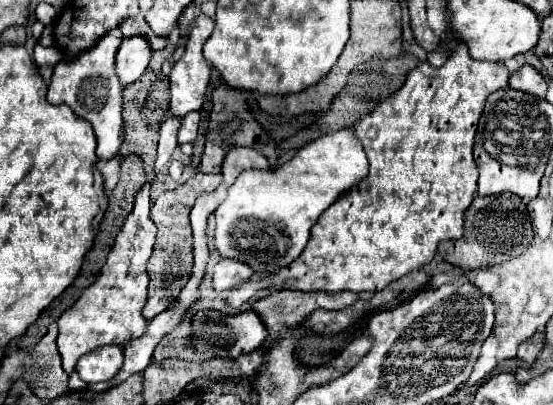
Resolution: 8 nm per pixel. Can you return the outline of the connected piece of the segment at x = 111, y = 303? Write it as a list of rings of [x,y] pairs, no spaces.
[[[145,184],[137,192],[135,206],[127,216],[121,232],[117,234],[117,240],[107,256],[107,262],[99,278],[81,294],[75,306],[63,312],[63,316],[57,320],[59,326],[57,348],[63,360],[63,370],[69,376],[75,372],[75,364],[83,354],[107,344],[123,346],[129,340],[143,336],[143,332],[147,330],[147,320],[141,314],[147,302],[147,286],[149,286],[145,264],[149,262],[155,246],[155,224],[149,218],[149,208],[151,208],[149,188],[151,184]]]

